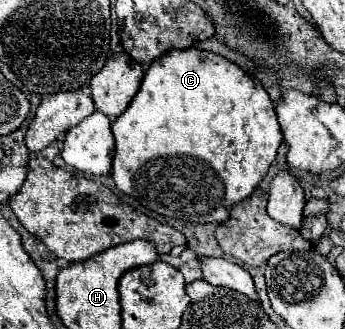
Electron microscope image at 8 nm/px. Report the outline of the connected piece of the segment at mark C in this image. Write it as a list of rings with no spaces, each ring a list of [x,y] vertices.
[[[198,48],[172,50],[166,56],[158,58],[154,64],[150,64],[138,94],[132,98],[128,108],[112,124],[112,134],[116,138],[116,152],[114,152],[114,160],[112,160],[112,178],[114,178],[116,188],[120,192],[136,198],[140,204],[148,206],[148,210],[152,210],[160,216],[198,222],[198,224],[226,222],[232,206],[242,202],[244,198],[248,198],[258,188],[258,184],[264,180],[264,176],[266,176],[268,168],[272,166],[272,162],[276,160],[276,152],[282,144],[282,132],[280,132],[280,126],[278,126],[274,104],[272,104],[270,96],[266,94],[266,90],[262,88],[262,84],[258,80],[254,80],[252,76],[248,76],[240,66],[226,60],[224,56],[214,54],[214,52],[206,52],[206,50],[198,50]]]

